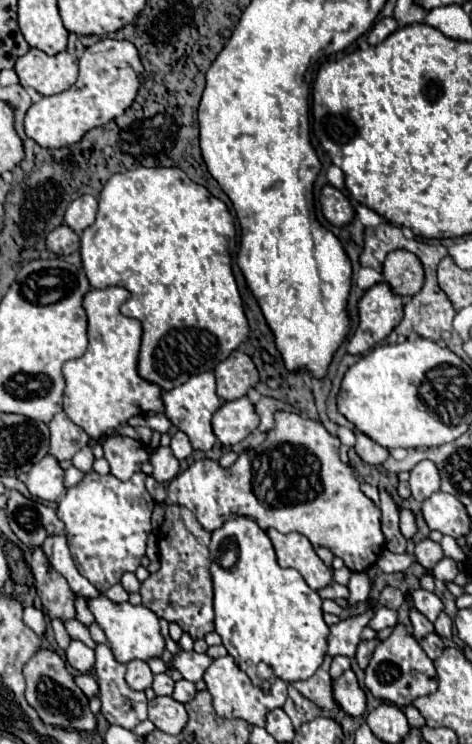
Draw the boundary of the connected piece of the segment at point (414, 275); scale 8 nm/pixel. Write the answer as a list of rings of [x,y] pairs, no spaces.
[[[394,250],[384,262],[384,280],[398,296],[412,296],[424,286],[424,268],[416,254],[408,250]]]

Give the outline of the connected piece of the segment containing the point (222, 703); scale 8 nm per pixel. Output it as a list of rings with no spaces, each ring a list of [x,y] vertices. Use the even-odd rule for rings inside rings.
[[[224,656],[216,658],[212,666],[204,674],[204,682],[208,684],[208,692],[214,696],[214,708],[222,718],[242,718],[254,726],[264,726],[266,724],[266,714],[274,708],[280,708],[286,700],[286,682],[284,680],[274,680],[270,686],[270,692],[264,692],[260,686],[254,686],[252,680],[236,666],[234,658]]]

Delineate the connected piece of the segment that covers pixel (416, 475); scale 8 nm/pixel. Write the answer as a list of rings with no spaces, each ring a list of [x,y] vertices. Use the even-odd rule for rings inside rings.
[[[422,460],[410,470],[410,488],[420,502],[440,490],[440,472],[432,460]]]

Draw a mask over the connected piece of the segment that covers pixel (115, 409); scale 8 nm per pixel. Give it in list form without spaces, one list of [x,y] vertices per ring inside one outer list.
[[[106,288],[106,290],[90,290],[84,296],[84,310],[88,314],[88,350],[82,358],[66,362],[64,364],[64,378],[66,378],[66,392],[64,392],[64,412],[70,416],[72,422],[76,422],[90,438],[102,436],[106,430],[112,430],[126,422],[132,416],[146,414],[146,412],[162,412],[164,400],[162,400],[162,388],[158,384],[152,384],[144,380],[138,374],[138,354],[140,354],[140,342],[142,342],[142,324],[136,318],[128,318],[120,312],[120,306],[130,298],[130,292],[126,288]]]

